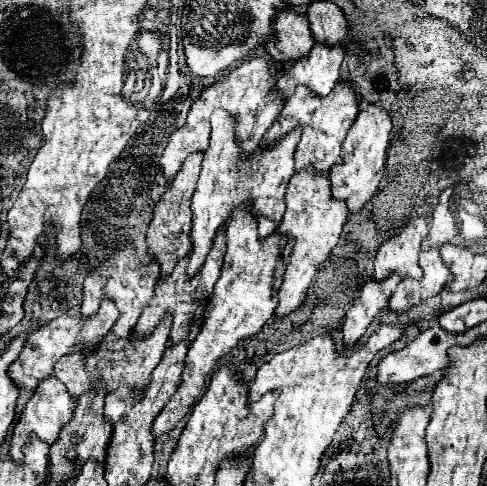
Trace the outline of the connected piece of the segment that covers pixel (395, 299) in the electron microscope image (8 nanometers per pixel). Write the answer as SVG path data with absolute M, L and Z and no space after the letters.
M437 246L421 252L419 257L423 278L419 281L403 278L389 300L389 308L399 316L438 295L448 283L449 268L443 266Z

